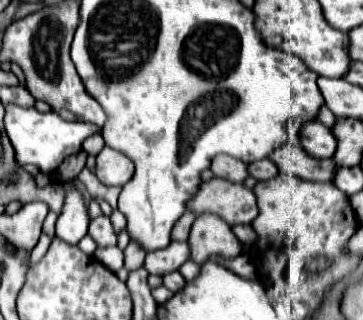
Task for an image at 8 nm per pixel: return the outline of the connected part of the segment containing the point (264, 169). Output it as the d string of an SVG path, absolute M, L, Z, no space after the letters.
M266 159L266 161L256 161L254 165L248 165L248 169L250 169L250 175L256 177L258 181L274 179L274 177L278 177L278 173L280 173L278 165L276 165L274 161L270 161L270 159Z

